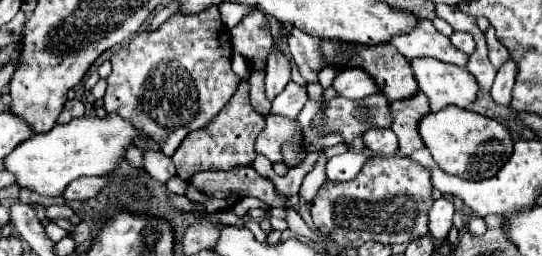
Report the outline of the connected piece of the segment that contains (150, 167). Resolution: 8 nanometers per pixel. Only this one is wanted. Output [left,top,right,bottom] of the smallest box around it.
[143,150,177,184]

